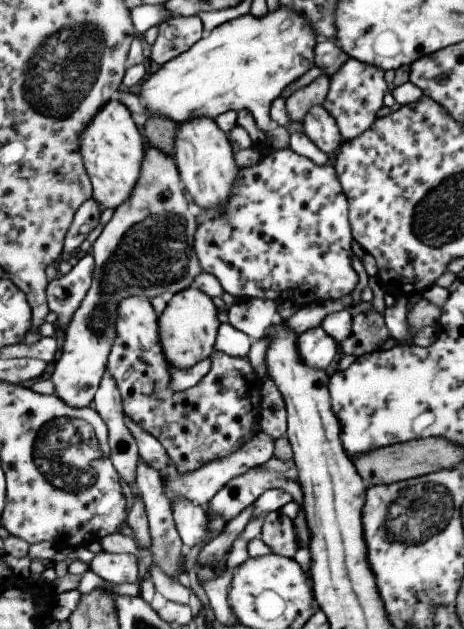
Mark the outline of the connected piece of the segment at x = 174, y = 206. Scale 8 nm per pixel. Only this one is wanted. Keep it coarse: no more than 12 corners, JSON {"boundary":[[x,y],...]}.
{"boundary":[[149,145],[50,379],[92,405],[128,296],[189,288],[196,210]]}

